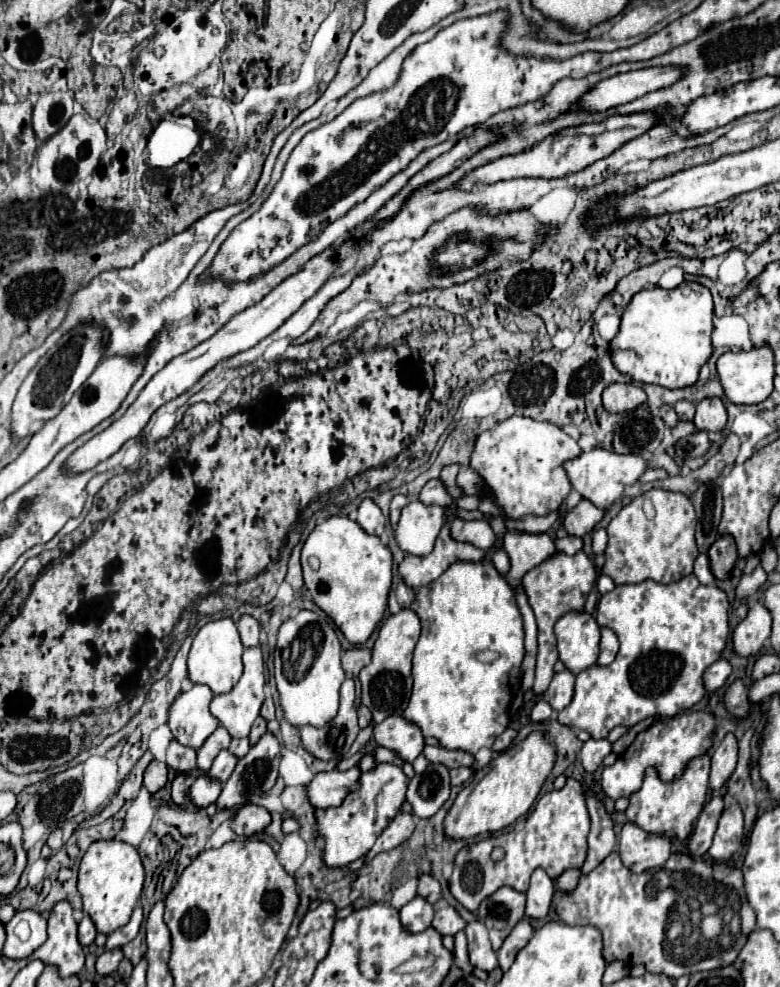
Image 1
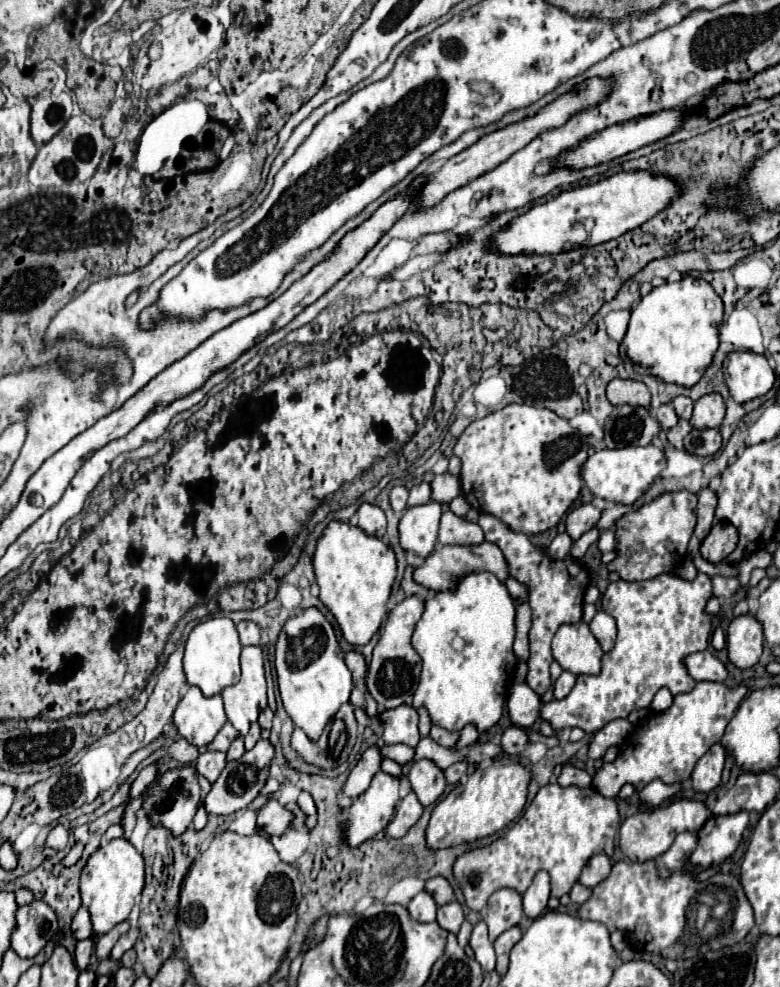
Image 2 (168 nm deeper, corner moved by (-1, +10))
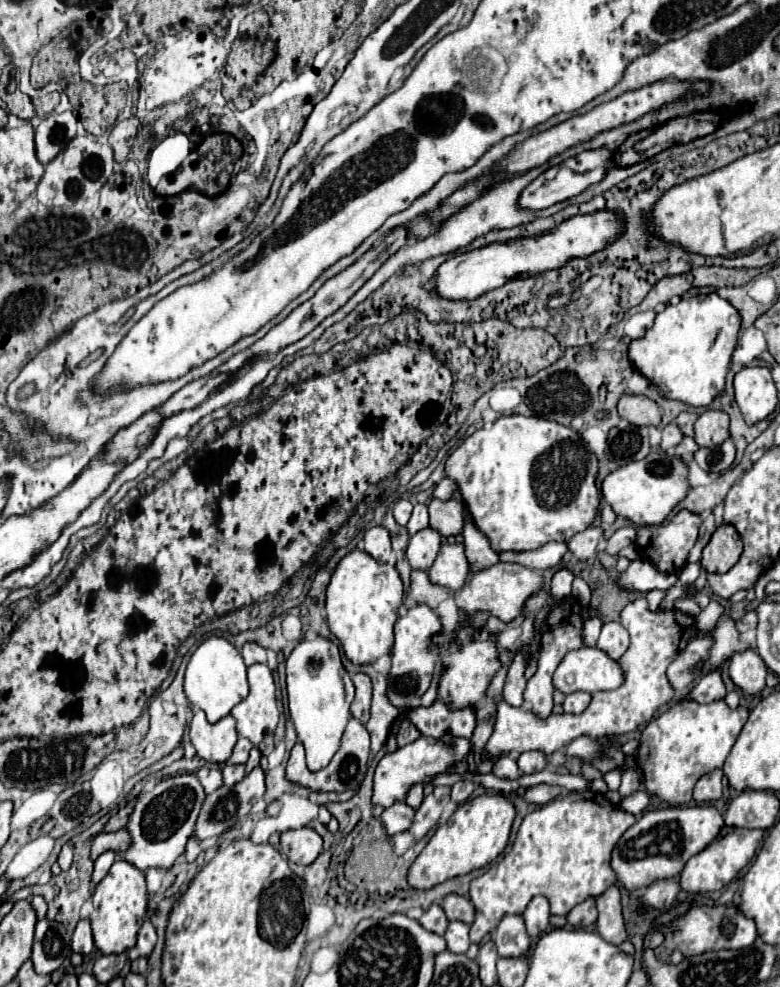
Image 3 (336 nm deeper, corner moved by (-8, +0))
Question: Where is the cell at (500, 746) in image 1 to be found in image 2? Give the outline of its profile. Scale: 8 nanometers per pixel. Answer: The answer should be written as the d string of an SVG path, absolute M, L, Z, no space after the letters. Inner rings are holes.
M510 725L508 729L504 729L502 733L502 741L500 741L500 747L504 753L516 757L516 755L522 755L524 747L526 747L526 731L522 727L516 727L516 725Z

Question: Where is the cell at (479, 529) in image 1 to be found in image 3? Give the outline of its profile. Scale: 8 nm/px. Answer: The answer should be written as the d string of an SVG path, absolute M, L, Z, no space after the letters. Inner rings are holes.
M443 543L427 575L431 583L447 587L451 593L459 591L465 585L465 579L469 575L469 563L467 563L463 545Z

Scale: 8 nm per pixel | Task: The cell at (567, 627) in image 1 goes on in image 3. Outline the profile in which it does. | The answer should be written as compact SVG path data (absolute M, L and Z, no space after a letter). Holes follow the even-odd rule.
M581 647L567 653L553 675L553 687L563 695L575 691L609 691L621 687L623 681L621 665L597 647Z

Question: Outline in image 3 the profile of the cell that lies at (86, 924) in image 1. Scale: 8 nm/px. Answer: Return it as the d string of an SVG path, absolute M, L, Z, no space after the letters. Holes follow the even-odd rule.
M81 919L73 931L73 941L71 941L71 949L73 953L79 953L79 955L89 955L95 945L93 945L93 935L91 935L91 925L89 925L89 919Z

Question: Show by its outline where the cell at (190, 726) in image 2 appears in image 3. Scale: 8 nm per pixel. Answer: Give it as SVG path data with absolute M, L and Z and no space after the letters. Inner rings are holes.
M195 709L195 715L189 725L189 735L199 757L203 757L207 763L223 765L231 757L231 751L237 743L235 719L227 715L215 725L211 725L207 723L203 711Z

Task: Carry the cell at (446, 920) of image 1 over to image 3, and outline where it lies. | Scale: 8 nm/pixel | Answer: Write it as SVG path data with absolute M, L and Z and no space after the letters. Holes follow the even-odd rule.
M451 921L443 937L445 937L447 949L451 953L465 953L469 949L469 945L471 945L471 941L469 941L469 925L459 923L459 921Z

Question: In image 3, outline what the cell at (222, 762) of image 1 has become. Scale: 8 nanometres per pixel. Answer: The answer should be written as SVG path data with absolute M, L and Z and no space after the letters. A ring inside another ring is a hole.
M205 765L197 771L197 777L205 789L205 793L213 793L223 785L223 777L221 777L221 767L219 765Z

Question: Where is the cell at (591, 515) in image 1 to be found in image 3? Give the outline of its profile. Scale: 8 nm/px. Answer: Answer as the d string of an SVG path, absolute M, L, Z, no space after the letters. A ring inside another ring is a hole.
M587 527L585 531L577 533L569 543L569 551L573 553L575 559L579 561L589 561L595 557L595 551L597 551L597 545L599 545L599 539L603 535L603 529L601 527Z

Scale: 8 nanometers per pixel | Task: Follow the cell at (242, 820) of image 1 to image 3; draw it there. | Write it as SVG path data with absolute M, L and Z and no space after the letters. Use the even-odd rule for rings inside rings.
M303 827L283 833L281 847L289 861L293 861L295 865L311 865L323 851L323 839L317 831Z

